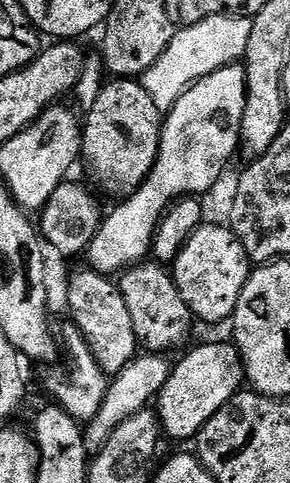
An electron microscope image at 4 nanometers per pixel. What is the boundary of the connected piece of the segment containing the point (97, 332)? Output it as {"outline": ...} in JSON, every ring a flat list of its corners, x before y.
{"outline":[[83,270,74,272,68,279,68,311,72,314,69,316,84,334,104,374,115,377,138,355,134,321,130,321,130,309,126,309,126,301,113,280,99,271]]}

